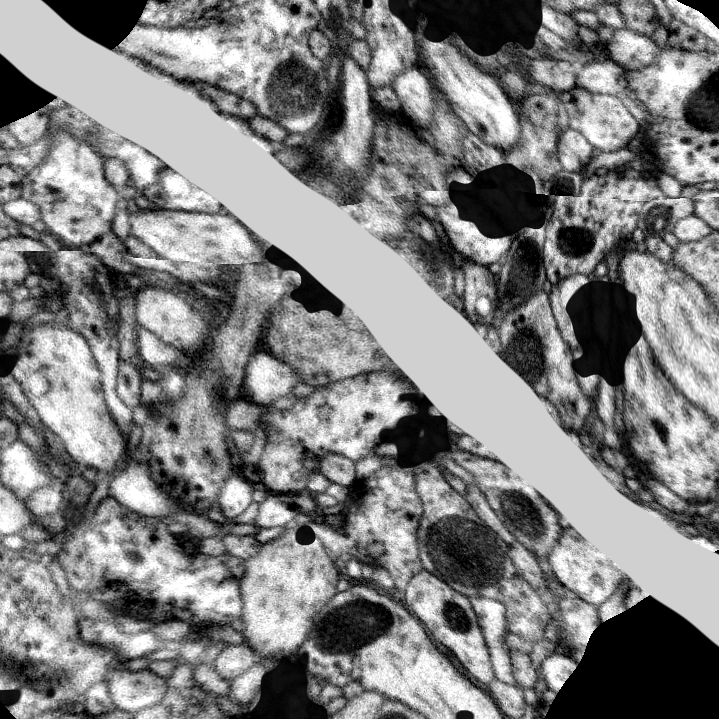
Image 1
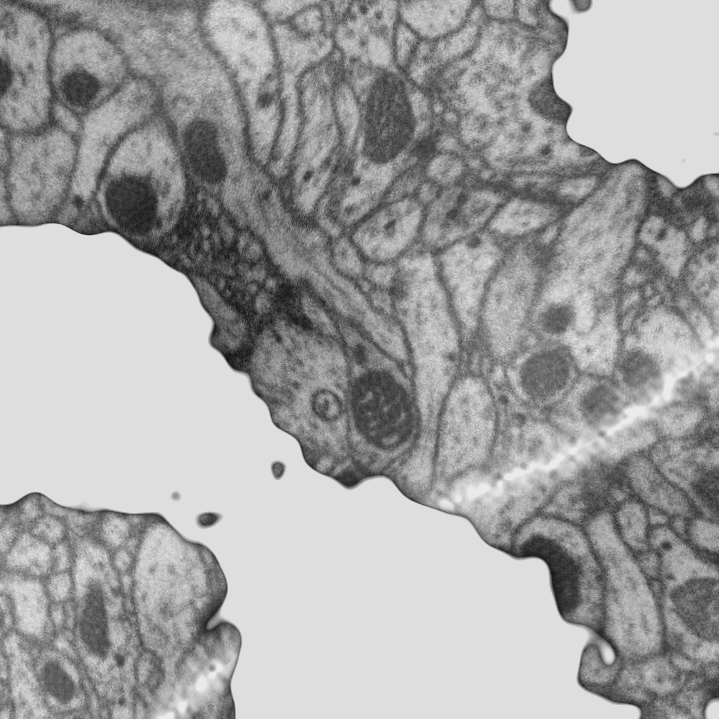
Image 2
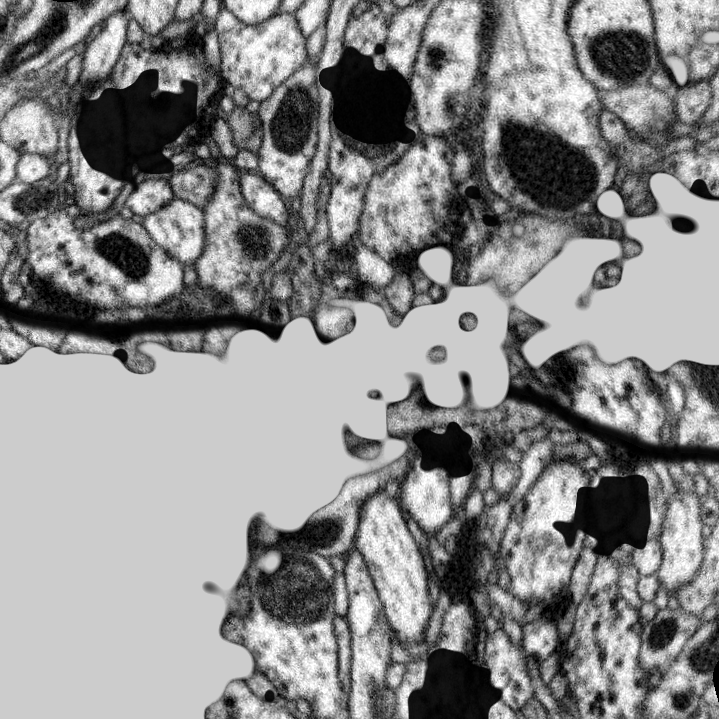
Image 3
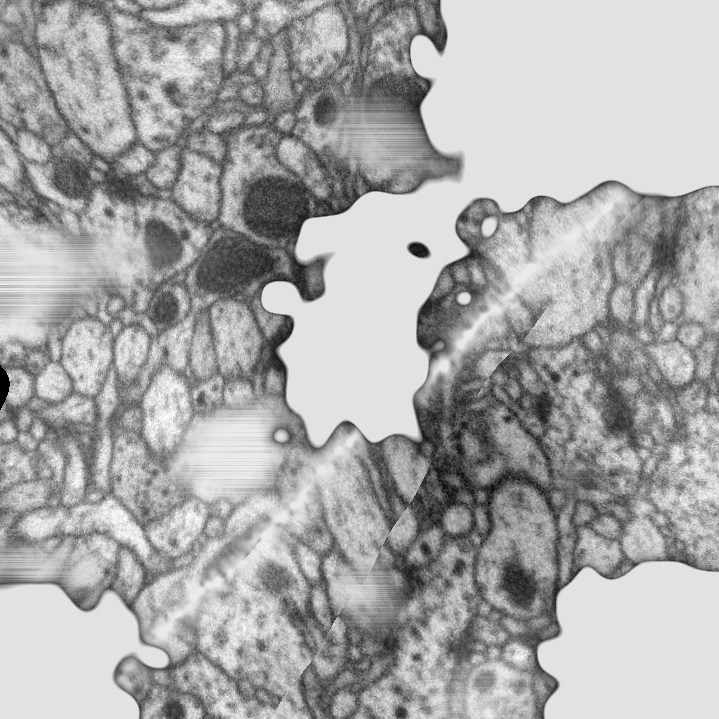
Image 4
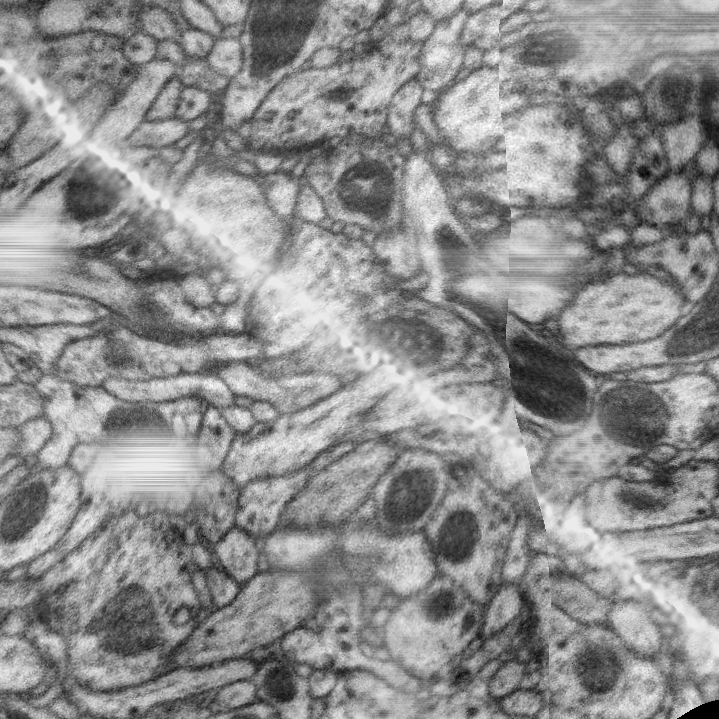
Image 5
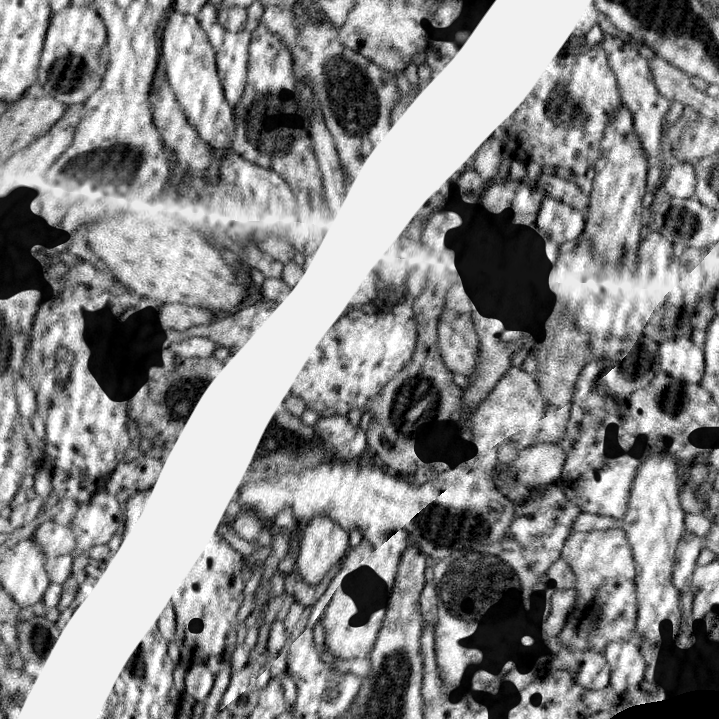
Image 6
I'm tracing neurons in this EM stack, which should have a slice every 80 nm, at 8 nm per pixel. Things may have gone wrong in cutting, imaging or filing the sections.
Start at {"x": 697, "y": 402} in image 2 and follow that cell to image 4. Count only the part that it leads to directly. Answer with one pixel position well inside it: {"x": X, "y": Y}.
{"x": 52, "y": 383}

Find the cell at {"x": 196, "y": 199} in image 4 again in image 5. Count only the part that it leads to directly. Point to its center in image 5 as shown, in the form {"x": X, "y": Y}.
{"x": 258, "y": 509}

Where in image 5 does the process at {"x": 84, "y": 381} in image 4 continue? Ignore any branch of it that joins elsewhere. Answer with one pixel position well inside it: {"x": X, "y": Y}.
{"x": 423, "y": 636}

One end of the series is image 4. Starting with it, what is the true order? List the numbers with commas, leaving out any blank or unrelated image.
4, 1, 3, 6, 5, 2

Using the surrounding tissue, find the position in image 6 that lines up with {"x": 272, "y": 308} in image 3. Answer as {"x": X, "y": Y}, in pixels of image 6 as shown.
{"x": 466, "y": 321}

